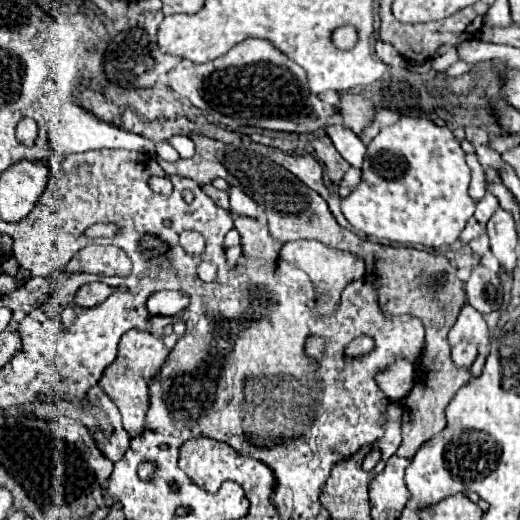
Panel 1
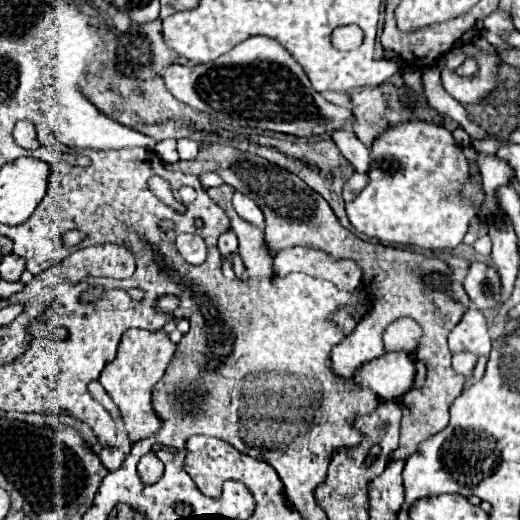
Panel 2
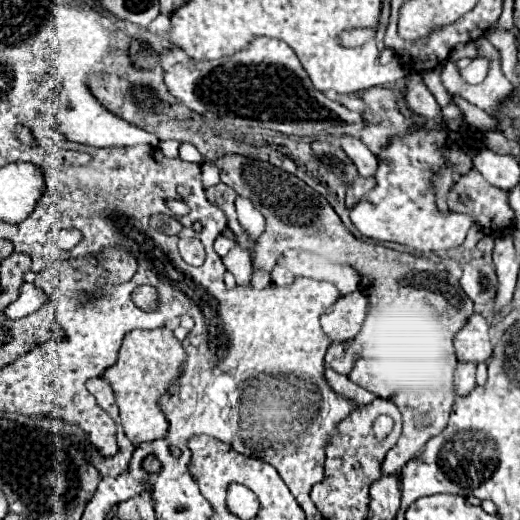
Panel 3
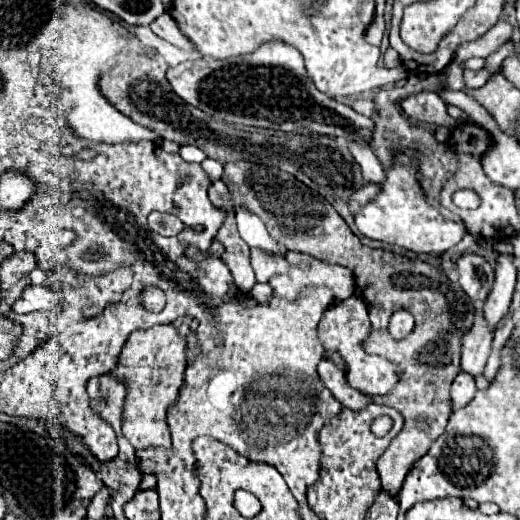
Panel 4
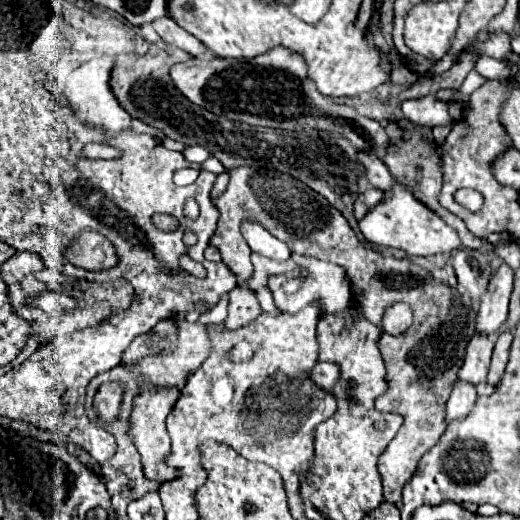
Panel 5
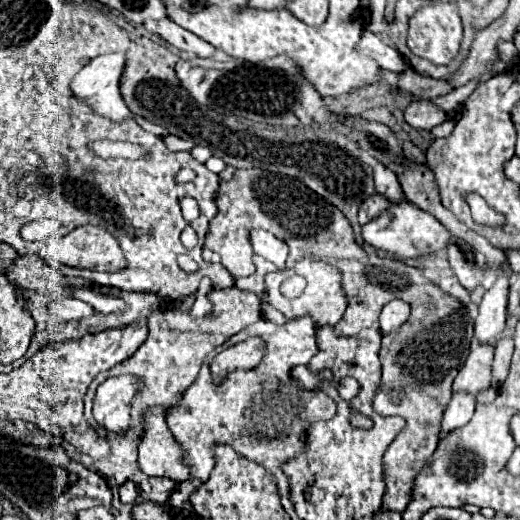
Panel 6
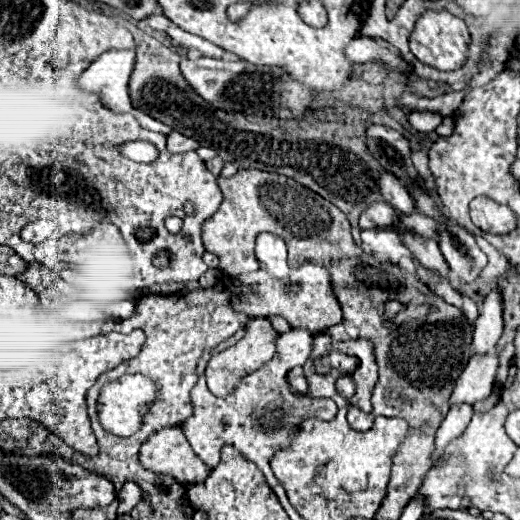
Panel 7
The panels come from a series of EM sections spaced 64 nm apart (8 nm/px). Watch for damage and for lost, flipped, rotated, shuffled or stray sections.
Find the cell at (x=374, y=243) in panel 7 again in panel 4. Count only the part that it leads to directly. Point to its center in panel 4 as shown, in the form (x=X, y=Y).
(x=400, y=216)

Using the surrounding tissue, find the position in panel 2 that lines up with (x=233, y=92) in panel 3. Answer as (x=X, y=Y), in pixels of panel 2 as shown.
(x=233, y=92)

